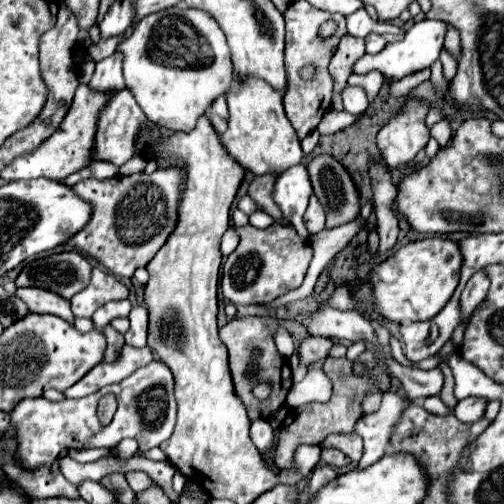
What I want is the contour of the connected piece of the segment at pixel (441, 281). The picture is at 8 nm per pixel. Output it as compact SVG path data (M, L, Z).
M420 239L402 245L386 261L374 265L368 273L372 283L370 309L374 315L402 323L428 321L452 297L460 279L460 249L450 239Z

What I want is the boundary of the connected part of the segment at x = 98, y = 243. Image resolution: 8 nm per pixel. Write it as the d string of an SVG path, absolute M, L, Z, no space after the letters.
M178 167L158 169L152 175L116 175L112 179L86 179L72 187L80 199L92 205L92 217L80 233L66 241L66 245L82 249L86 255L100 261L116 277L132 277L138 267L146 267L148 259L166 243L176 225L176 211L180 201L180 183L184 171Z

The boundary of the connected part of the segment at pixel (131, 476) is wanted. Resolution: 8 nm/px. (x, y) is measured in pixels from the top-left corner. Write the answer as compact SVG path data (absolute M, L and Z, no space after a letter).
M132 471L126 475L126 479L130 483L132 491L136 491L136 493L140 493L140 491L156 485L156 481L152 481L151 477L142 471Z

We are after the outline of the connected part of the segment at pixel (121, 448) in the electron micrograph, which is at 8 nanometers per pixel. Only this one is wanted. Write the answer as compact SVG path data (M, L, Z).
M124 439L116 449L118 449L120 459L128 459L138 451L138 441L136 439Z

